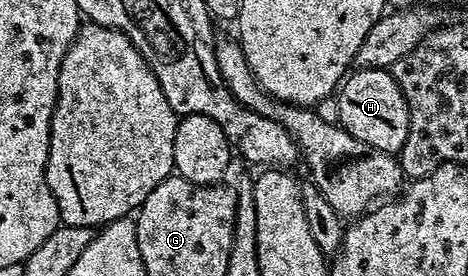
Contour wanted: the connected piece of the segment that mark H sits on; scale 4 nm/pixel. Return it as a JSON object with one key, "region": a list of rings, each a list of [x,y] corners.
{"region":[[[356,69],[339,86],[334,98],[338,105],[340,128],[354,135],[354,139],[378,147],[378,151],[399,154],[408,138],[408,104],[389,70]]]}

